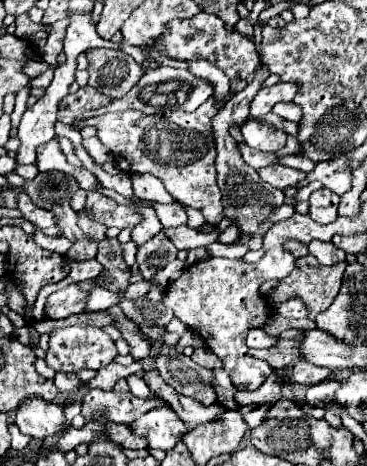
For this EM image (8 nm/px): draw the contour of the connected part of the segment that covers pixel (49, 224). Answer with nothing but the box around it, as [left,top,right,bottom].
[18,194,62,236]

